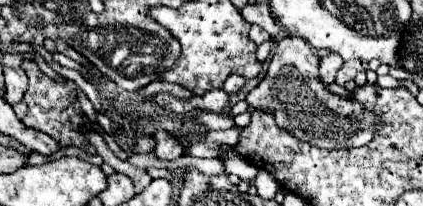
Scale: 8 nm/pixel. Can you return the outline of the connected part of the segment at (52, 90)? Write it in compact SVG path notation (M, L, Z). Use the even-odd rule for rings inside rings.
M24 61L22 67L26 69L28 77L30 77L30 83L28 83L27 91L24 93L24 101L28 103L28 113L26 117L22 119L22 123L26 127L34 127L38 131L44 131L48 133L50 137L54 137L56 141L60 141L62 147L66 145L76 145L80 149L86 149L88 153L96 153L94 147L90 147L86 143L86 137L78 131L80 127L88 127L88 121L82 117L82 109L78 105L78 99L76 99L76 85L71 80L67 80L67 83L60 84L52 81L50 77L44 75L38 69L38 65L34 61Z

